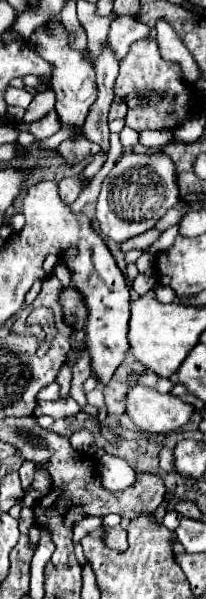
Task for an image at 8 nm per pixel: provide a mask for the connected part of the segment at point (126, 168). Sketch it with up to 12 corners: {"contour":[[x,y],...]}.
{"contour":[[129,153],[101,185],[97,221],[123,243],[177,203],[173,161]]}

